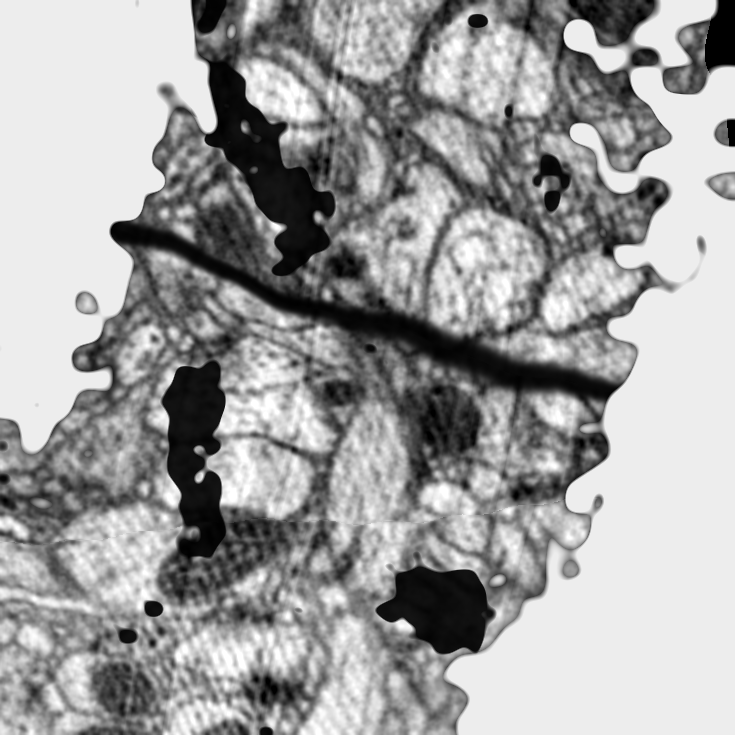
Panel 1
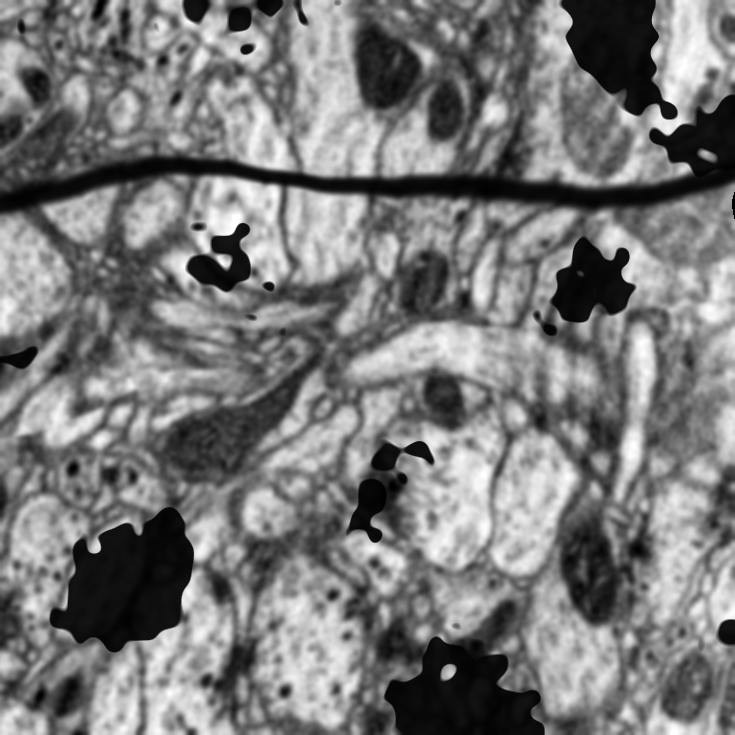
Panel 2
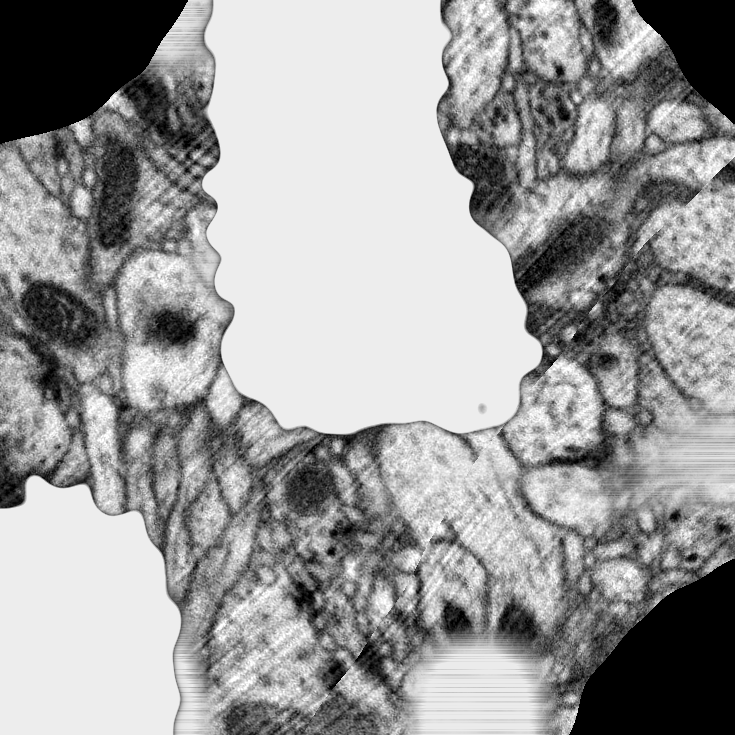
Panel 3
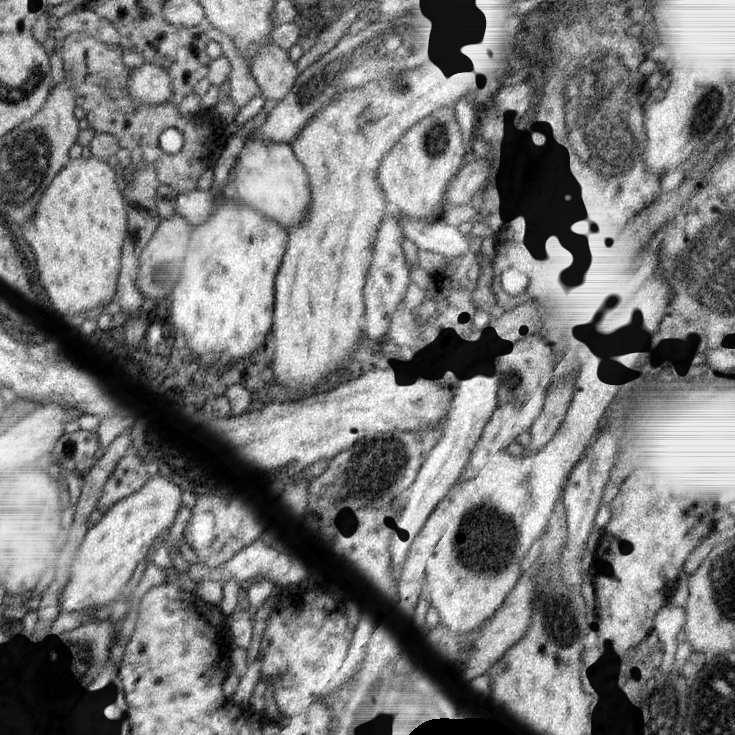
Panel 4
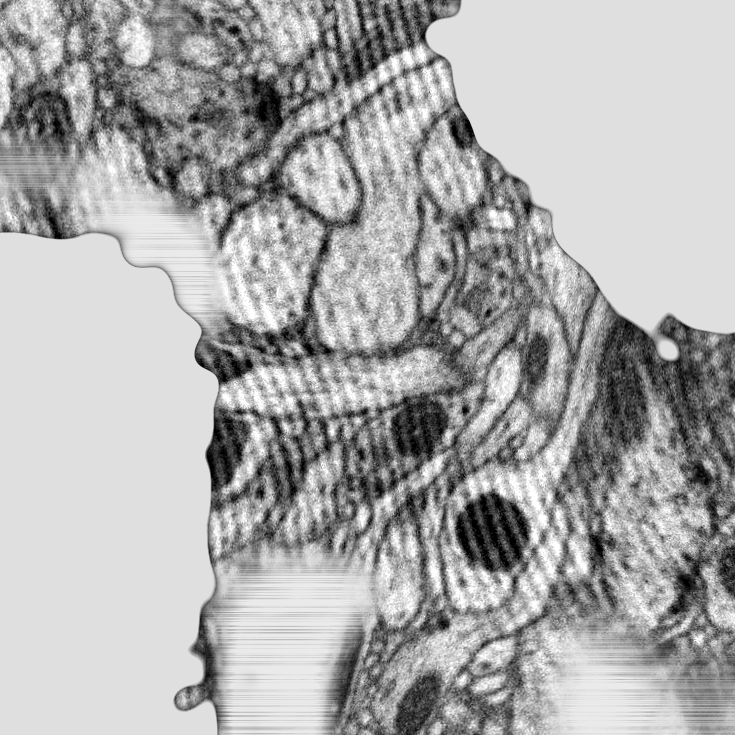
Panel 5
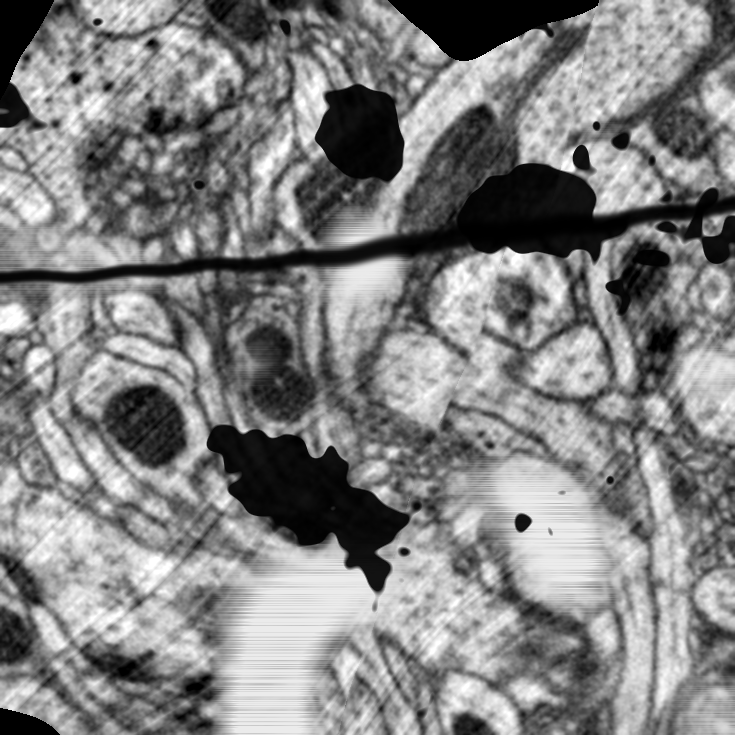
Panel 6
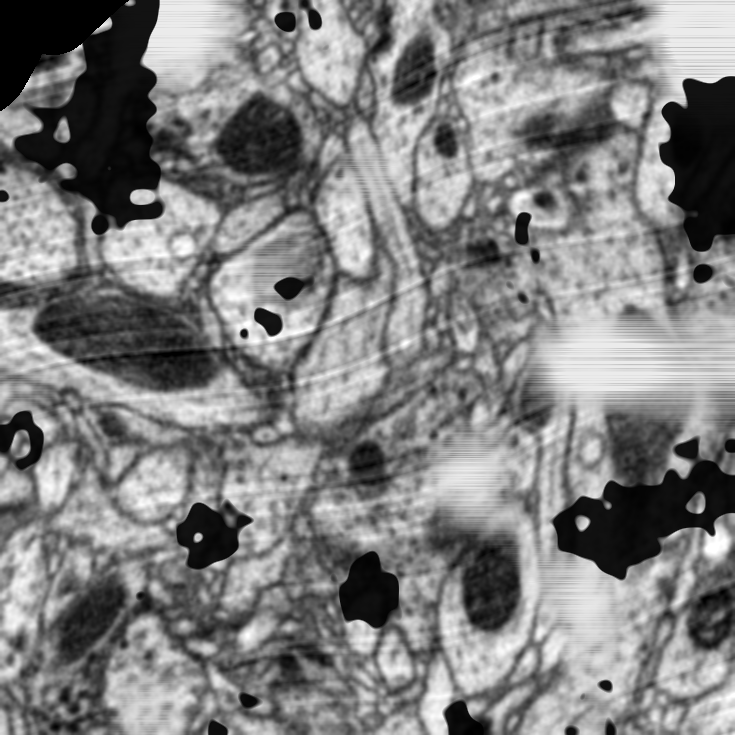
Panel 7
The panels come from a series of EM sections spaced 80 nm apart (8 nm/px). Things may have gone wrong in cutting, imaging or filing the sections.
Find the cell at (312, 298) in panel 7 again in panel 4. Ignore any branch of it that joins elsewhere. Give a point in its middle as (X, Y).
(223, 300)

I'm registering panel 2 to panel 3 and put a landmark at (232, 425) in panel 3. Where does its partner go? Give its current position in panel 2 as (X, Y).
(505, 371)

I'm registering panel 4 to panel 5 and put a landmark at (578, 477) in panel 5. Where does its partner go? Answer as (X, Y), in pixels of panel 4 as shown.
(586, 473)

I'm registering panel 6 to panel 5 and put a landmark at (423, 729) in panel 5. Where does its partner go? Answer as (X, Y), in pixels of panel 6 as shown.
(10, 291)

